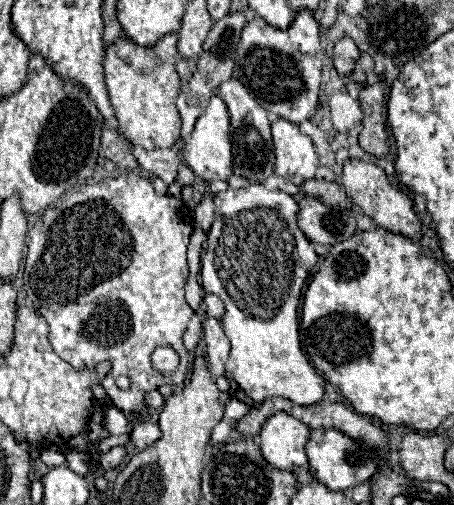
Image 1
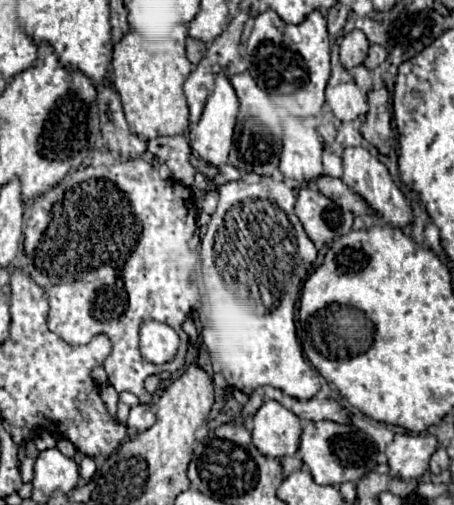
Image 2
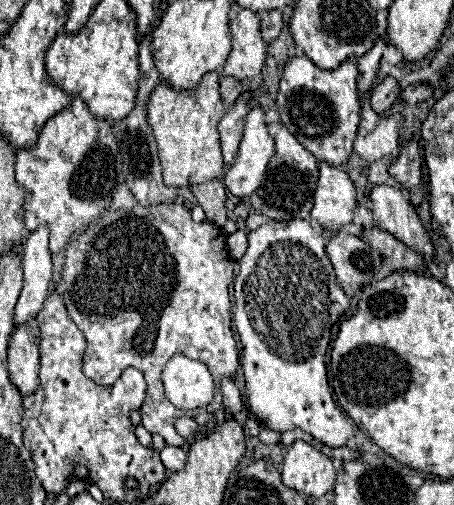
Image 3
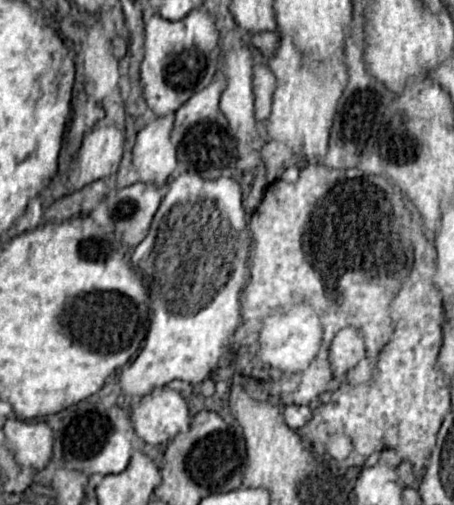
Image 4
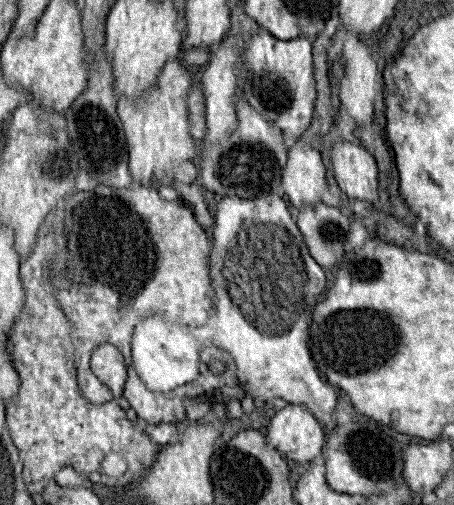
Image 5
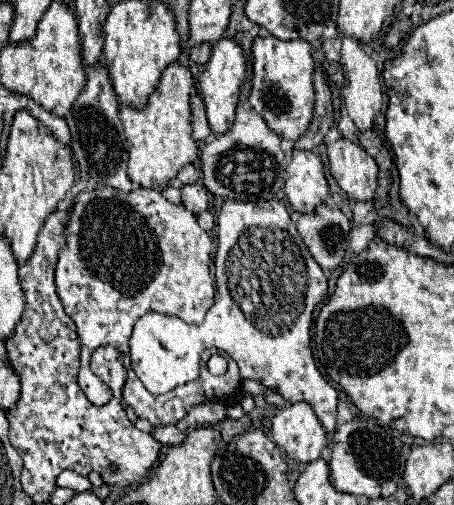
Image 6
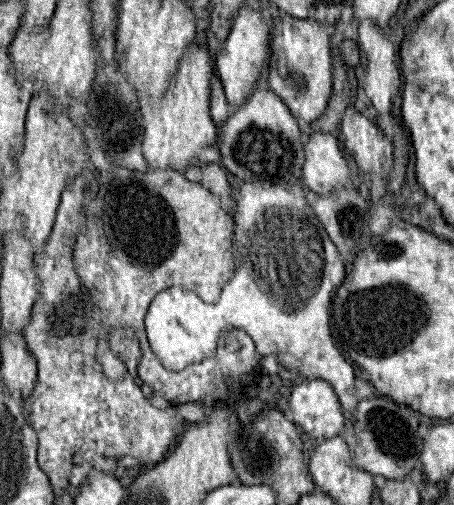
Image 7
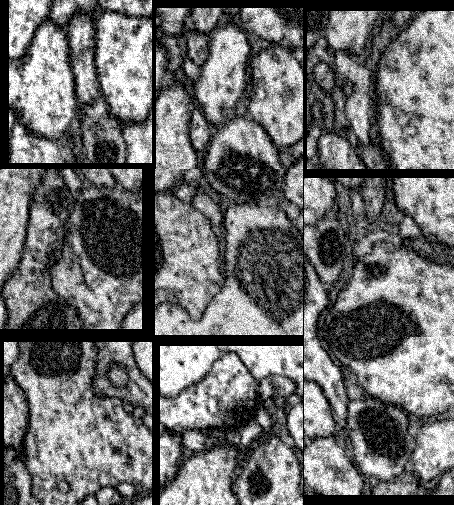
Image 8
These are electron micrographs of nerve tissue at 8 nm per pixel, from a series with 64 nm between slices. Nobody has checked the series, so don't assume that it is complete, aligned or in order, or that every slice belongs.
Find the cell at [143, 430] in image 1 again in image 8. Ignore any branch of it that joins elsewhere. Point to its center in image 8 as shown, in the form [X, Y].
[195, 442]

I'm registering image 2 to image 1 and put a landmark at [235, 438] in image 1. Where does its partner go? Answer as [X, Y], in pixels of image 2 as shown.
[225, 425]

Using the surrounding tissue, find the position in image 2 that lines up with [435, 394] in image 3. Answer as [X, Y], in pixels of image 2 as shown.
[406, 351]

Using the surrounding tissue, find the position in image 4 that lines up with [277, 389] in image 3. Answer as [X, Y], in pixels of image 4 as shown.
[201, 341]

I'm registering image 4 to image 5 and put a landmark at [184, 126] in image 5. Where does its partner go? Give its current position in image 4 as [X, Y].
[273, 108]

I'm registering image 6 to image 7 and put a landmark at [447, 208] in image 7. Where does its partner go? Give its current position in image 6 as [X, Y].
[430, 229]

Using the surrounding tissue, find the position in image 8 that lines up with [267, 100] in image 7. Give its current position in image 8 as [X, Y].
[246, 124]

